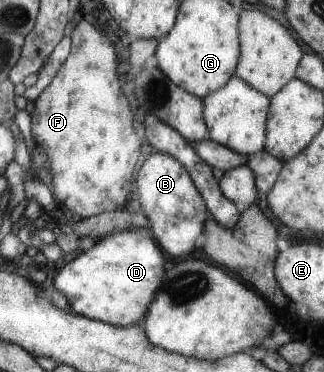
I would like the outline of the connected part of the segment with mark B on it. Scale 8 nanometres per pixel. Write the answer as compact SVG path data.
M150 153L137 173L137 195L141 212L151 221L151 228L161 249L175 259L193 251L195 239L203 233L206 224L207 207L203 194L196 188L185 166L169 153Z

